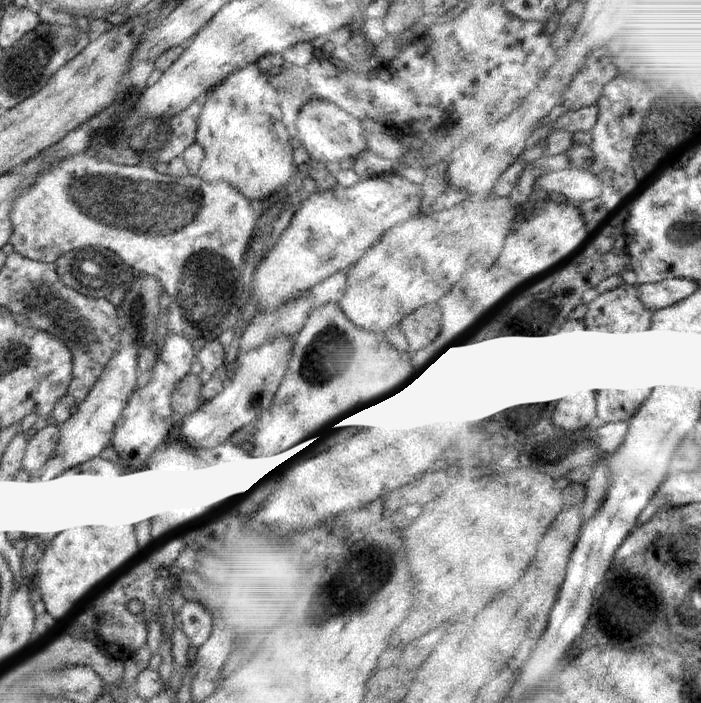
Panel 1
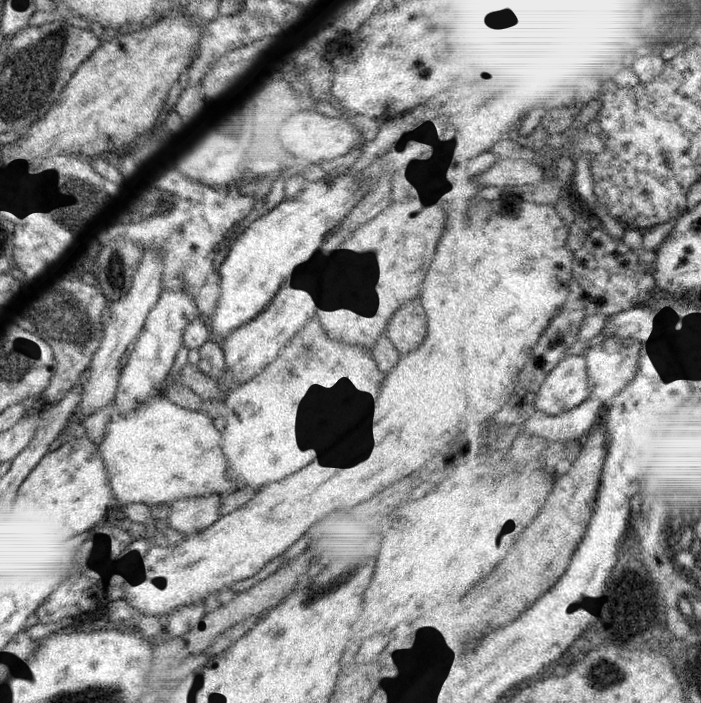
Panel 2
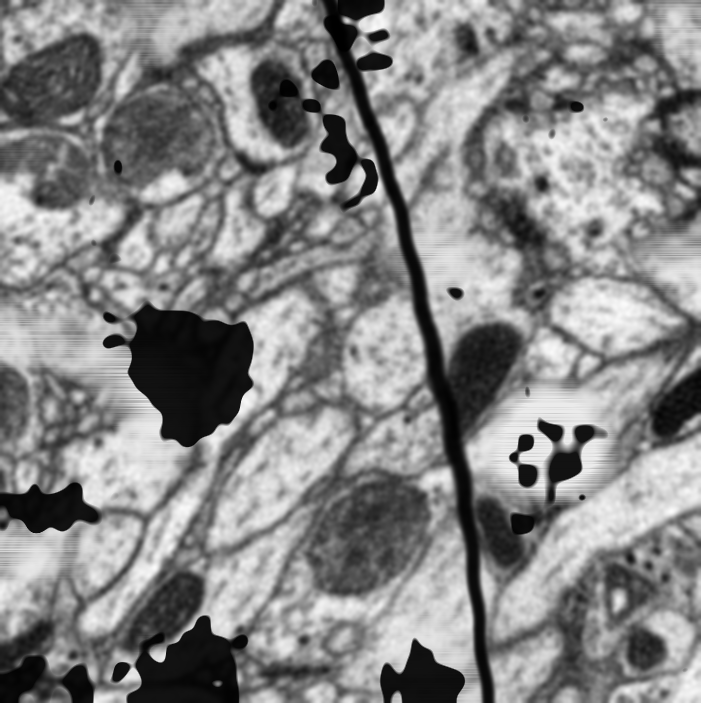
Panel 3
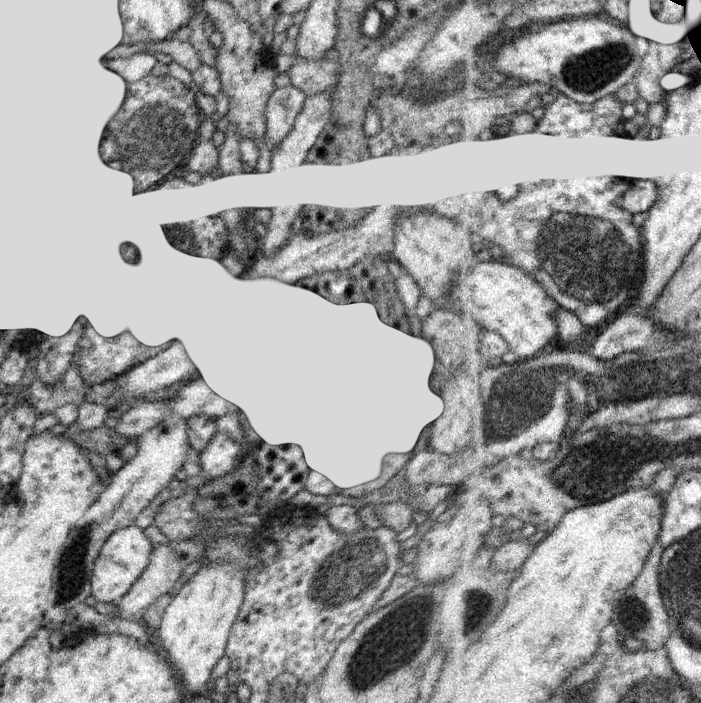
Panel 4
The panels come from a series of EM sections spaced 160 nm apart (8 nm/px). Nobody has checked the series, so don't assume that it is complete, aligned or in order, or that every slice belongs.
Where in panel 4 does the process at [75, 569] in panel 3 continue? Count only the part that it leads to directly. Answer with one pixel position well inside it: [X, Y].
[126, 554]

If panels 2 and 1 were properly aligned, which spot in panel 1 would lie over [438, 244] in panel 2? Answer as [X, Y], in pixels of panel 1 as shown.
[463, 263]

